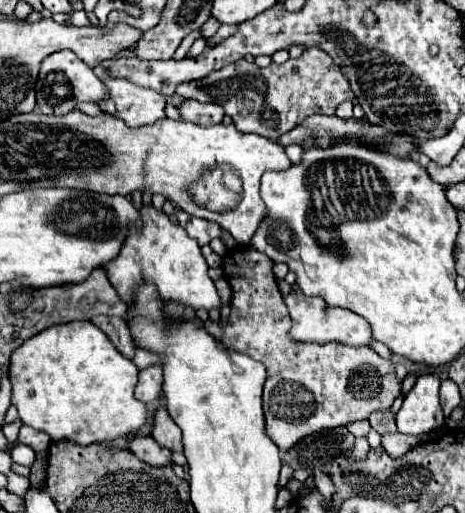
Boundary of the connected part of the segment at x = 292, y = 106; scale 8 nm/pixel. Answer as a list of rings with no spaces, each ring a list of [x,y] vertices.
[[[318,47],[304,49],[302,57],[288,59],[284,65],[270,63],[264,69],[256,63],[240,59],[230,67],[212,71],[206,79],[182,83],[176,95],[182,95],[184,99],[216,103],[224,107],[228,117],[232,117],[232,123],[238,131],[256,133],[268,139],[278,139],[310,115],[334,115],[342,101],[354,99],[350,83],[344,77],[340,65],[336,65],[332,57]]]

